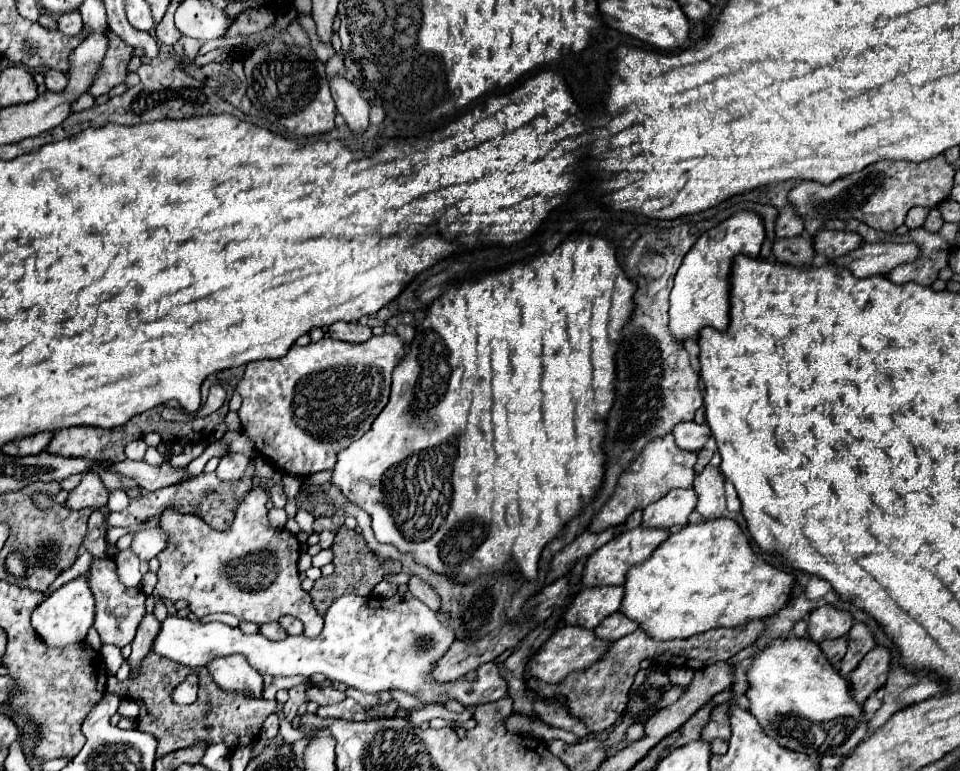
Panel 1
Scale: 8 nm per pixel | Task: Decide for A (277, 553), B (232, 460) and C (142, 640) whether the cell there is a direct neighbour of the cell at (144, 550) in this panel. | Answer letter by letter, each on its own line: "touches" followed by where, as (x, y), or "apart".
A: touches (164, 536)
B: apart
C: apart

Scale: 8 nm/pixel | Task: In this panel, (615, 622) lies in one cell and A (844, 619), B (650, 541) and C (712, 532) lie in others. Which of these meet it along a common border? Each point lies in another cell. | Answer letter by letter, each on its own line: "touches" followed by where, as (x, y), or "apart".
A: apart
B: apart
C: touches (630, 617)

